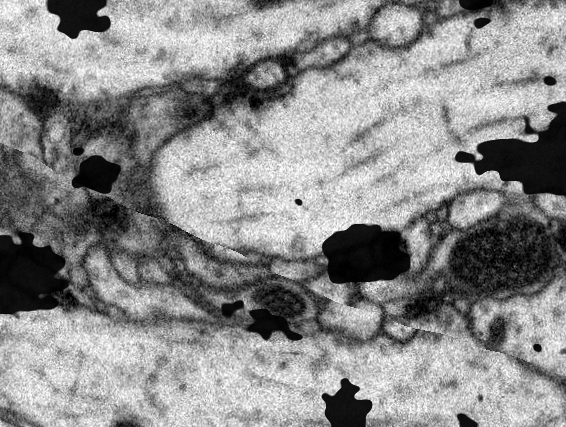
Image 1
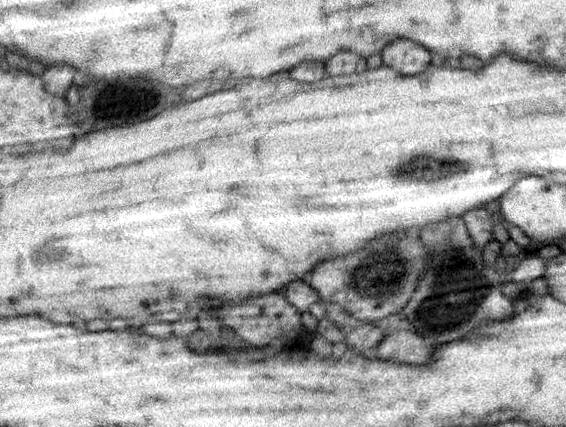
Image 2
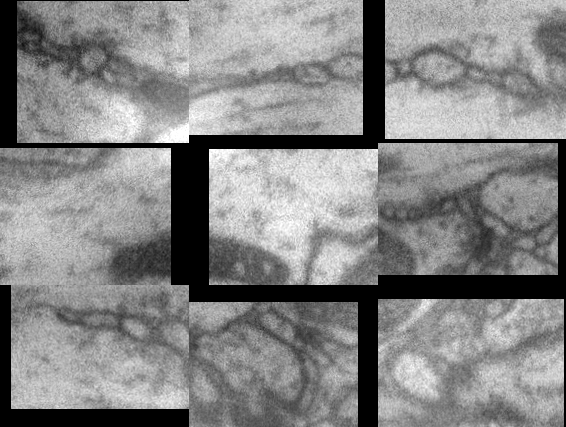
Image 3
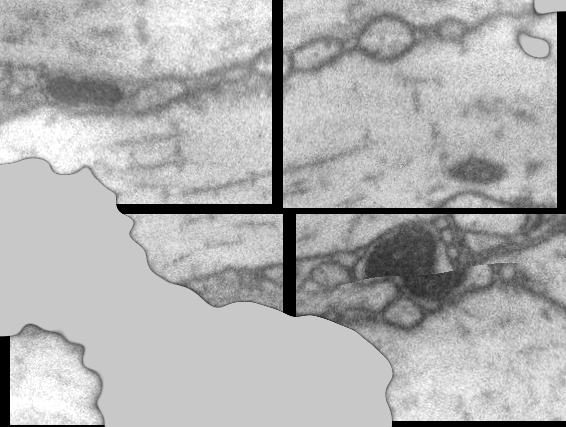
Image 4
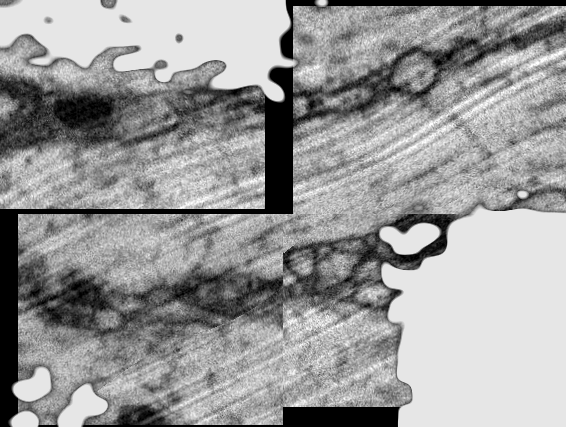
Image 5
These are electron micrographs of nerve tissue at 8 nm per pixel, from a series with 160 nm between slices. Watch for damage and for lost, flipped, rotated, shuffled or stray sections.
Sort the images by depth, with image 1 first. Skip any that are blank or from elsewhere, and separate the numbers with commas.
1, 5, 4, 2, 3

